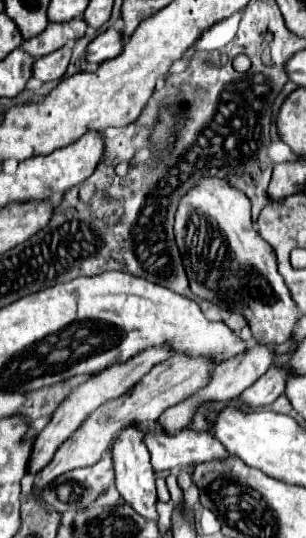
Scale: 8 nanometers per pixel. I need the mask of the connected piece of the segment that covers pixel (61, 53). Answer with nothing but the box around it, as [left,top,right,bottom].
[34,42,74,82]

